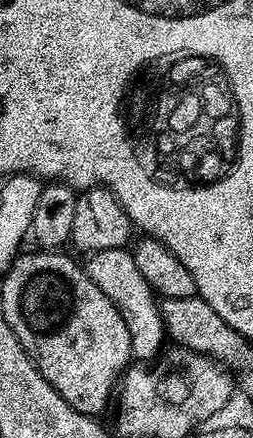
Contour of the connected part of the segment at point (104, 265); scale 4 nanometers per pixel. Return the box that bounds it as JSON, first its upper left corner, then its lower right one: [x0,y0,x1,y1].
[83,248,167,364]

